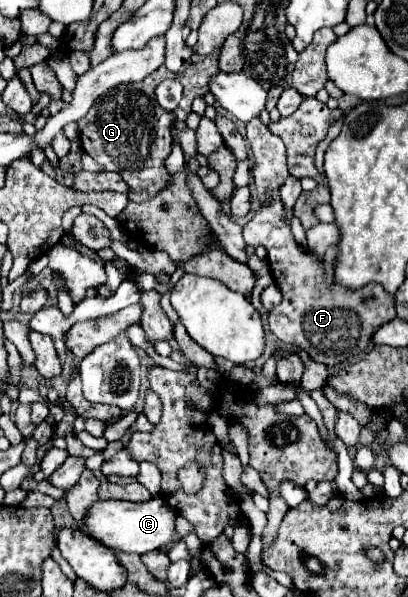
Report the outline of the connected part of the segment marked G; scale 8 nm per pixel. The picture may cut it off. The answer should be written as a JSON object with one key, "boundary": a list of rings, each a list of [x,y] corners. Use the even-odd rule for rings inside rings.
{"boundary":[[[166,67],[162,71],[154,71],[148,79],[140,83],[126,83],[114,87],[106,95],[96,101],[96,107],[88,111],[84,119],[80,119],[80,143],[82,149],[108,171],[124,173],[124,181],[130,185],[132,201],[148,201],[158,191],[168,185],[170,173],[164,167],[164,159],[172,151],[172,125],[184,121],[190,111],[182,111],[182,117],[174,111],[164,111],[154,99],[154,87],[164,81],[180,77],[180,73],[172,73]]]}

